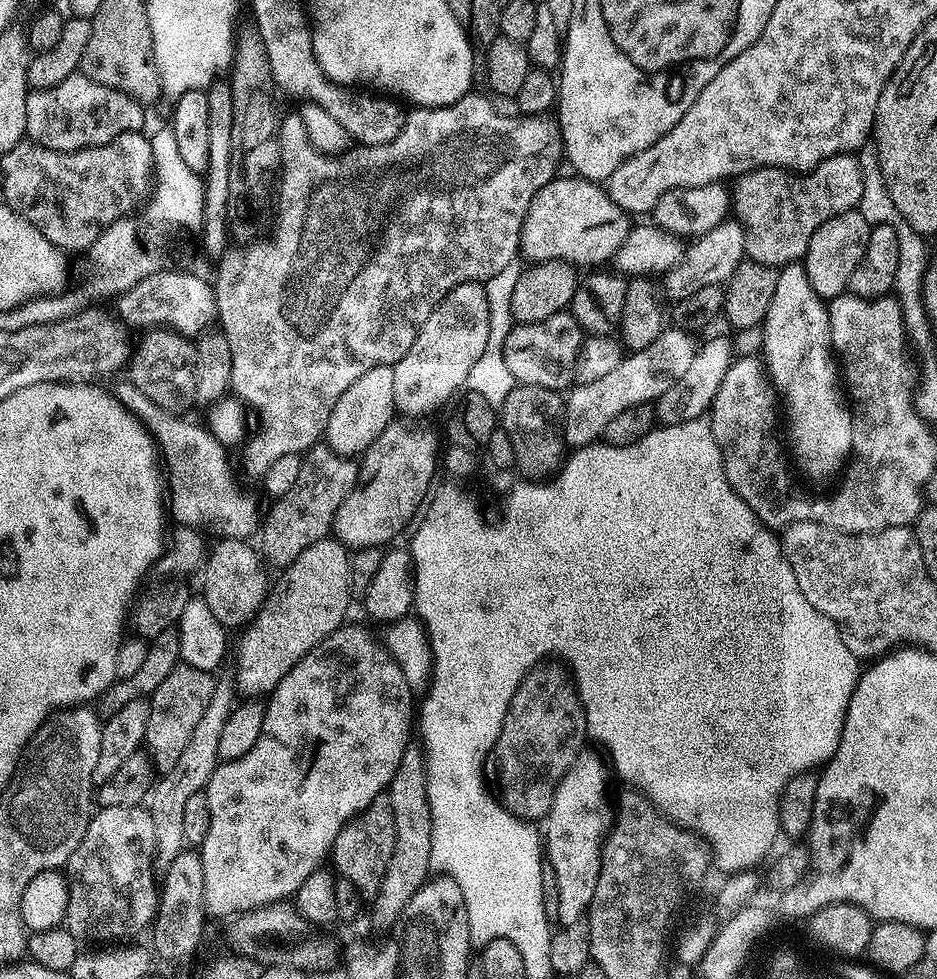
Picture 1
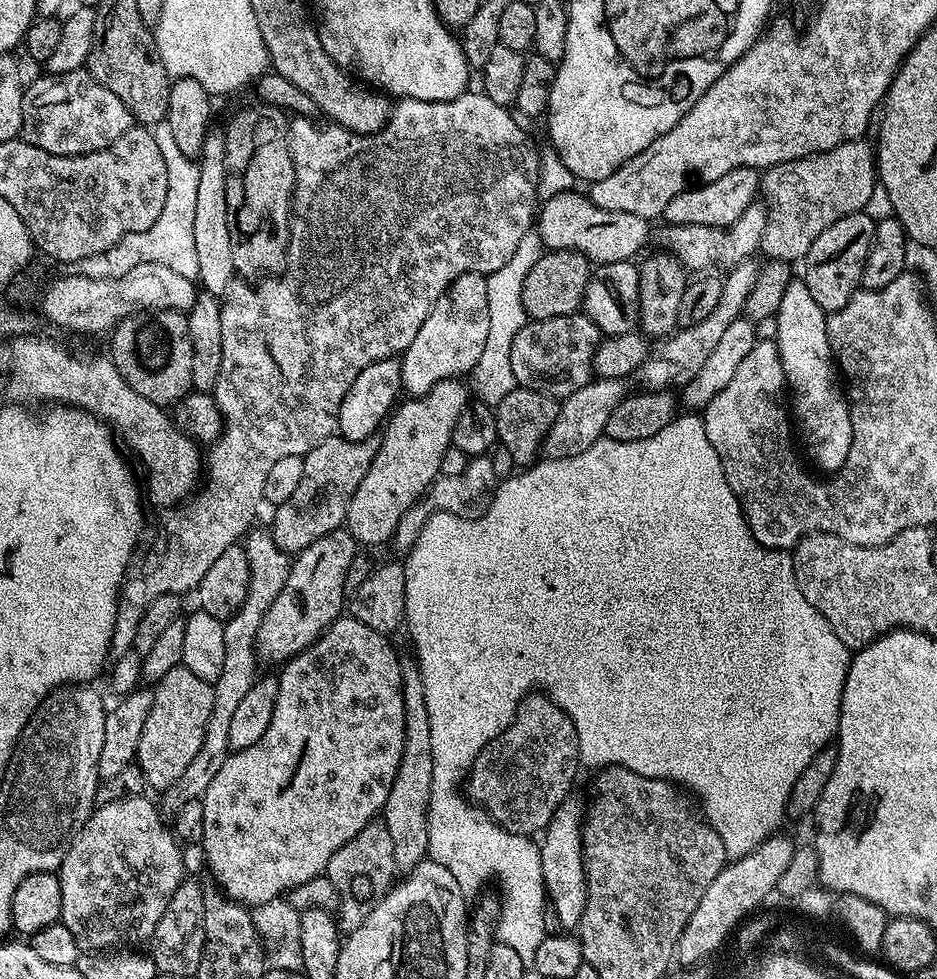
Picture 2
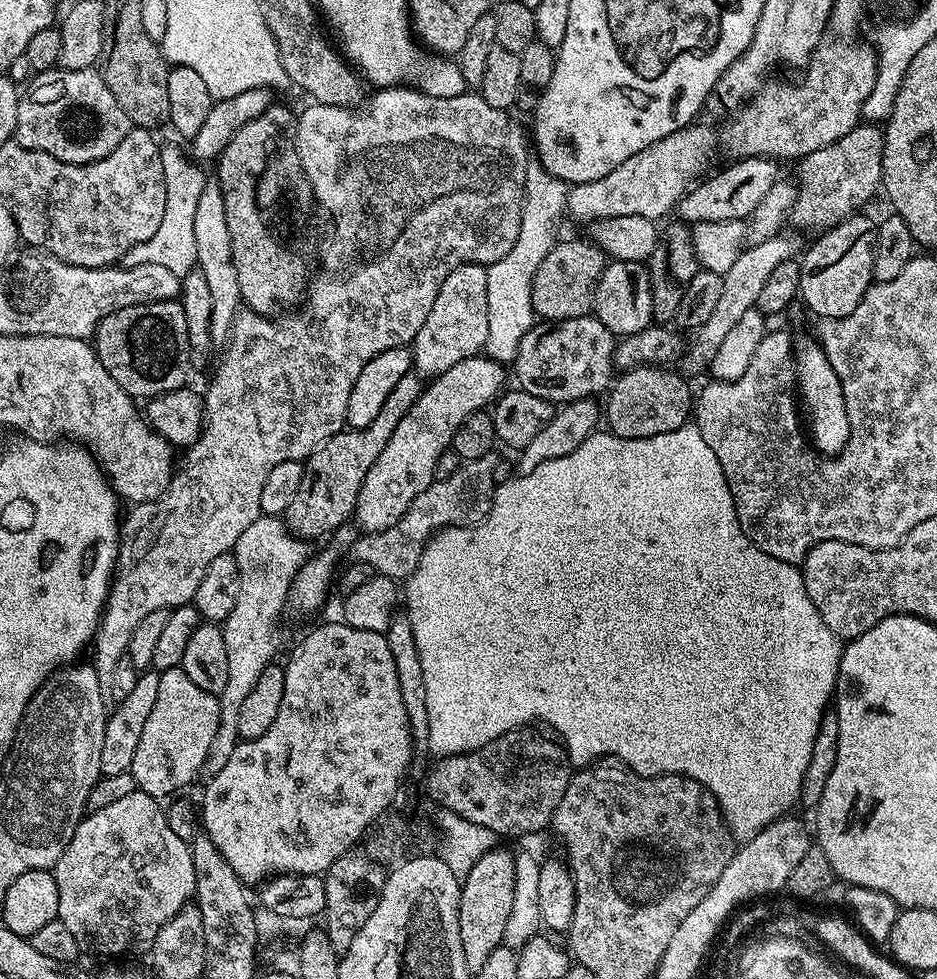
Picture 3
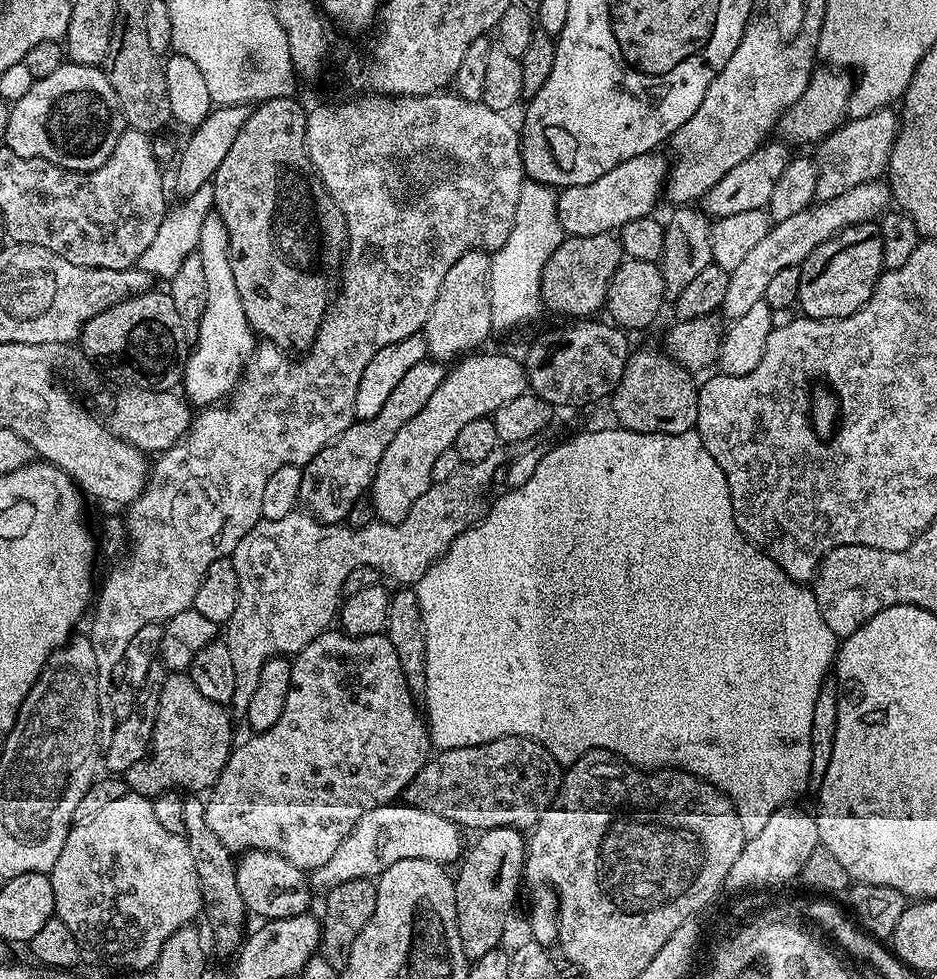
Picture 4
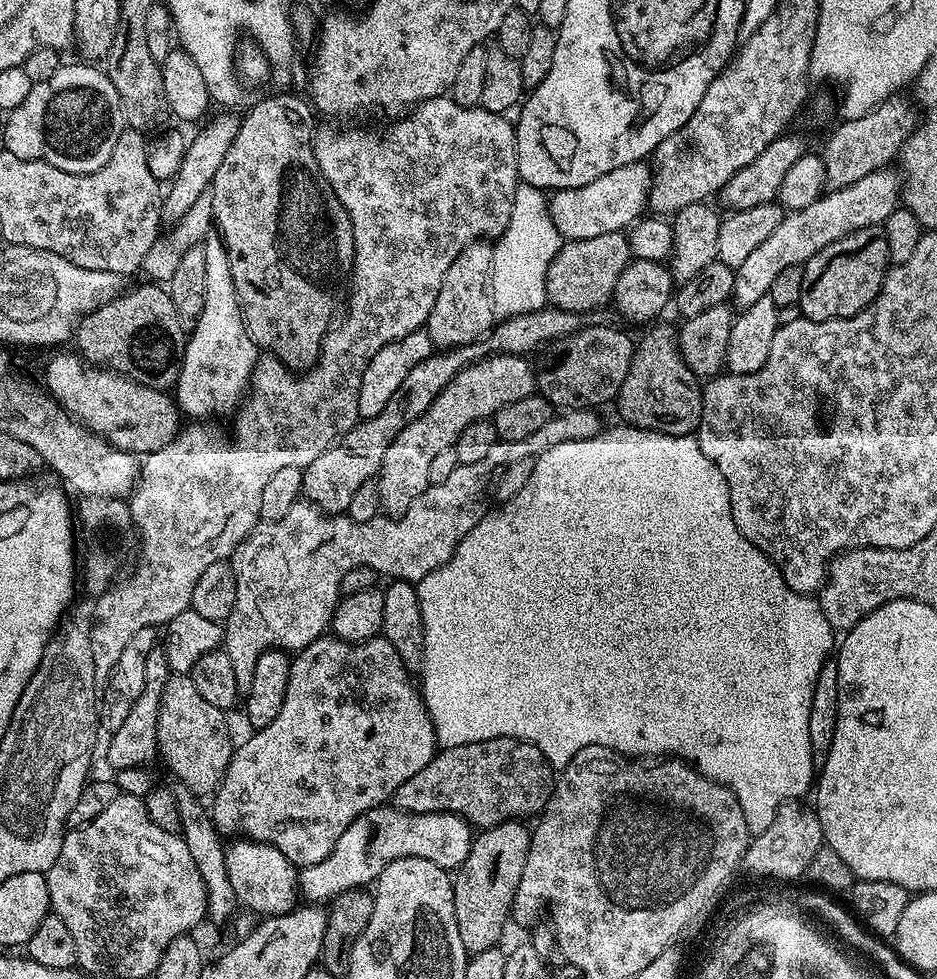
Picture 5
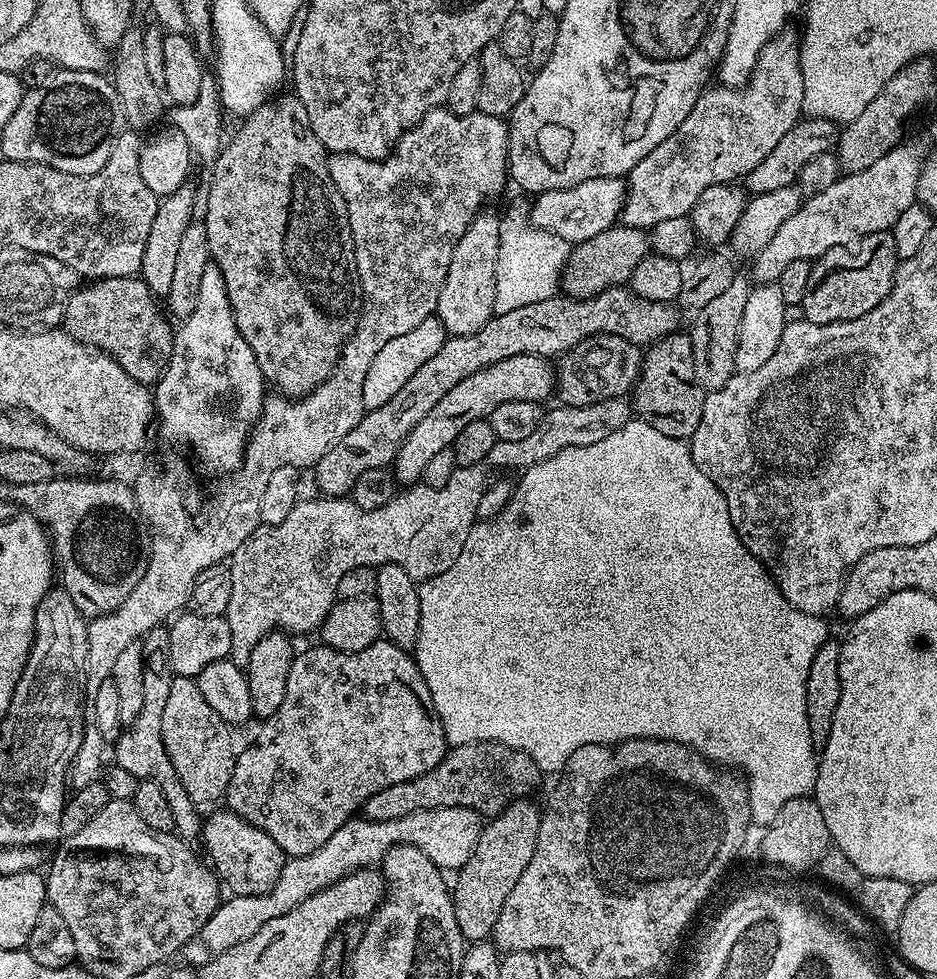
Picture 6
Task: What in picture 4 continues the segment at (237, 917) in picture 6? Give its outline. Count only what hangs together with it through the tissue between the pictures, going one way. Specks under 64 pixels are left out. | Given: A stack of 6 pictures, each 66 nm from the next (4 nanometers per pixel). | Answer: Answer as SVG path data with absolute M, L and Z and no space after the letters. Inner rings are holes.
M403 802L383 804L374 810L364 810L356 828L350 830L342 846L334 850L330 862L311 869L310 883L313 889L327 890L351 880L372 880L394 866L394 862L406 858L422 858L452 866L465 851L463 835L460 825L450 822L450 818L442 818L442 814L430 814L430 810L418 810Z

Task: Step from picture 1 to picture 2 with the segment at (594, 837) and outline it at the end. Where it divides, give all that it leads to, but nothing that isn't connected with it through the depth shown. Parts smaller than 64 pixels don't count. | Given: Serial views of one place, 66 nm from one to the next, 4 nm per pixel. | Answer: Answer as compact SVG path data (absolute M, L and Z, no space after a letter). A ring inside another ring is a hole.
M575 798L565 800L558 806L554 818L544 829L542 839L539 841L546 900L549 905L552 905L566 930L579 929L582 910L586 910L588 879L584 869L584 847L582 846L585 815L585 809Z

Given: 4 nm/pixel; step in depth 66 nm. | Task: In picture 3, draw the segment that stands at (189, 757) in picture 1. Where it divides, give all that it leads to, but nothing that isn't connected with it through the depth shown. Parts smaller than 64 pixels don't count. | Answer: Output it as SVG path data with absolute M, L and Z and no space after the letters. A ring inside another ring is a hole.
M263 514L254 522L250 522L250 526L246 526L246 530L242 530L242 534L238 537L234 549L240 575L238 598L234 602L234 610L230 610L230 614L222 622L226 638L226 690L222 690L218 694L220 697L220 725L218 734L214 736L214 743L210 746L206 765L209 773L222 770L222 766L226 766L226 762L230 762L230 754L234 754L240 740L238 714L242 710L242 702L246 702L250 690L254 690L254 682L258 682L262 670L266 670L266 666L277 659L276 651L280 648L280 615L283 614L284 608L289 607L289 596L295 576L310 557L310 549L308 550L304 544L307 543L301 537L294 532L289 532L287 523L281 517Z

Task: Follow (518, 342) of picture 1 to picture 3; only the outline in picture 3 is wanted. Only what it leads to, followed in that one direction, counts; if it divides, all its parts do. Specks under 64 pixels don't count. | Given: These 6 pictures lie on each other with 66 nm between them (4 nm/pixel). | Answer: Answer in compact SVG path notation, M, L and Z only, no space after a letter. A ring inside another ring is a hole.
M594 314L537 322L524 335L514 361L516 380L534 398L549 400L554 406L596 398L609 391L614 380L617 337Z

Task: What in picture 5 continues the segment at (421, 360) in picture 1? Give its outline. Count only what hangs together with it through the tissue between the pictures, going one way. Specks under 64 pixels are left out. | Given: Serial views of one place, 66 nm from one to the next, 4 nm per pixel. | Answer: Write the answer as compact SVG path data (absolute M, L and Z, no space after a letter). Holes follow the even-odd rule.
M488 242L467 244L458 254L458 258L454 258L450 270L446 270L446 278L442 278L442 290L438 290L438 298L434 302L434 310L430 310L430 318L426 325L427 334L431 338L433 345L447 350L461 344L474 344L483 337L480 335L484 331L487 333L493 327L492 250L493 245Z

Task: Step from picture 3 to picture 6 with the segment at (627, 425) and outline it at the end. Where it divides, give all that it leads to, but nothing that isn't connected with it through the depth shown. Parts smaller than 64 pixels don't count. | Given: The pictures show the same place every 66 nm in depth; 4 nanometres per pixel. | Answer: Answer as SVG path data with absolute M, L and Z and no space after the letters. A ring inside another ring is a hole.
M677 330L664 336L647 349L640 365L640 376L630 393L635 415L654 426L662 434L675 440L687 441L702 422L702 406L706 389L698 382L696 363L692 353L692 337Z

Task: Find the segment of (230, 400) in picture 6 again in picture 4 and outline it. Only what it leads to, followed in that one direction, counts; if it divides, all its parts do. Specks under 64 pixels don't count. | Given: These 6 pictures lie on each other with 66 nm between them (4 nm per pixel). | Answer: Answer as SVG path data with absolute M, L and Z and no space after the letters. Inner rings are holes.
M213 214L202 222L198 255L206 273L206 310L202 310L198 334L188 353L182 392L193 405L216 406L231 397L244 375L244 365L254 351L254 333L244 313L242 294L238 294L234 282L234 270L230 270L230 242L220 216Z

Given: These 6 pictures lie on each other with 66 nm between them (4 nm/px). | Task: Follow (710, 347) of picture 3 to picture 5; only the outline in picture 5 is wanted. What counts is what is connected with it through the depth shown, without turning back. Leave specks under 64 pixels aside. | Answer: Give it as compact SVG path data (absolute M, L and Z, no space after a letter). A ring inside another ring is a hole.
M879 168L866 174L864 178L858 178L853 184L836 186L825 191L805 209L789 211L774 230L774 234L770 234L770 238L766 238L766 242L762 242L758 250L752 251L746 262L742 262L742 266L734 269L736 281L732 295L735 303L740 303L740 306L753 304L758 298L771 293L774 278L778 278L782 270L795 264L804 265L810 258L814 258L814 254L849 234L875 229L872 228L875 224L876 227L883 225L884 220L890 218L890 214L902 200L901 185L888 184L888 174L888 168Z

